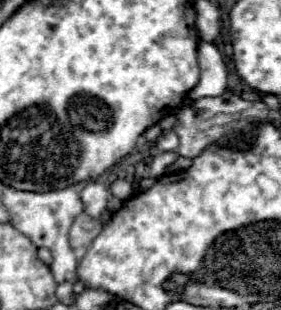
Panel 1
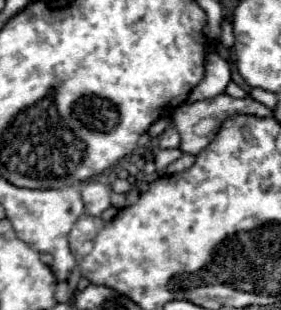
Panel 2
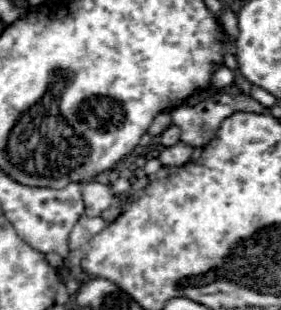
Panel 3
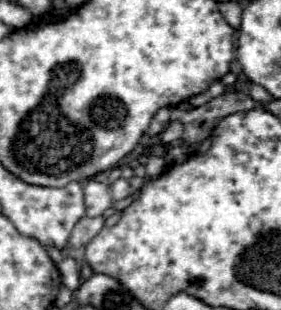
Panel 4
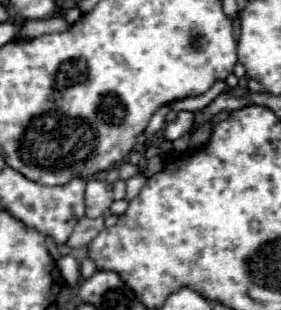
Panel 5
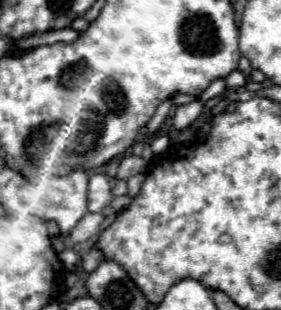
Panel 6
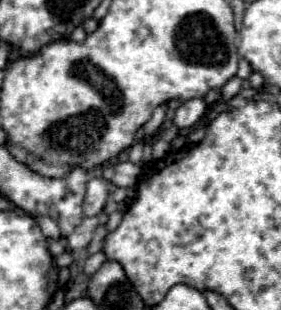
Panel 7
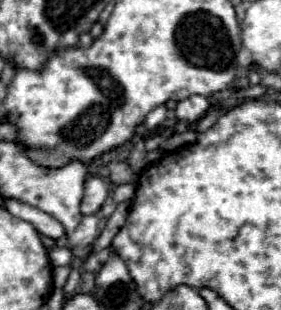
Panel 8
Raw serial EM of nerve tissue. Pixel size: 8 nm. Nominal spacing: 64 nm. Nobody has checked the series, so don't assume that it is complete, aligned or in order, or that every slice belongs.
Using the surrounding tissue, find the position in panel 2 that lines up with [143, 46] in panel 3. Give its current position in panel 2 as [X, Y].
[143, 46]

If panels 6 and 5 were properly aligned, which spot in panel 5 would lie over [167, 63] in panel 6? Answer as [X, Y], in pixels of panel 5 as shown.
[165, 68]

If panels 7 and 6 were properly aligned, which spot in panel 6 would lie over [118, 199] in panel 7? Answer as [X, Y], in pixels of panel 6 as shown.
[120, 194]

